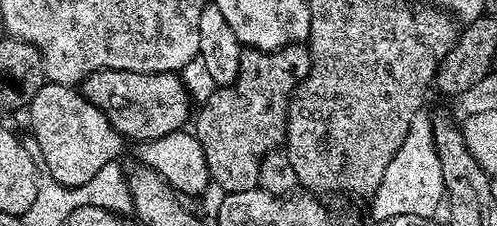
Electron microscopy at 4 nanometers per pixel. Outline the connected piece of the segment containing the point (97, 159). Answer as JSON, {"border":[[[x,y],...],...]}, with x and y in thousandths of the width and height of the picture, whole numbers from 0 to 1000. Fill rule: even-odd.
{"border":[[[93,363],[54,469],[56,500],[76,690],[125,832],[173,819],[207,739],[229,726],[256,646],[254,611],[149,381]]]}

